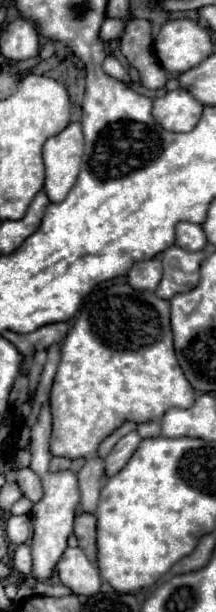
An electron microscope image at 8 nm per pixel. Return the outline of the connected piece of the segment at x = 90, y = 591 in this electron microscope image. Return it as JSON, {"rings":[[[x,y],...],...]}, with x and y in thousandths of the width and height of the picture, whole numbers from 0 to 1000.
{"rings":[[[310,895],[282,908],[282,915],[255,925],[255,935],[282,948],[282,954],[319,958],[338,971],[356,974],[431,974],[458,967],[468,941],[431,918],[403,915],[403,908],[375,902],[375,895]]]}

